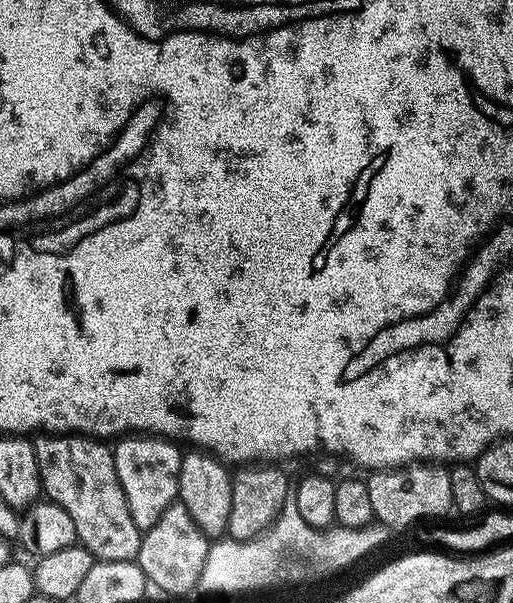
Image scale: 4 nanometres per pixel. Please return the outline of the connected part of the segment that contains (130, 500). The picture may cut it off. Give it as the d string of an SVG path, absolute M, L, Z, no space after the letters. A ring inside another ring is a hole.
M128 434L114 444L114 470L118 470L118 482L122 482L122 494L126 494L126 506L134 526L140 529L154 526L172 504L177 503L178 474L182 466L182 452L173 441L155 434Z

